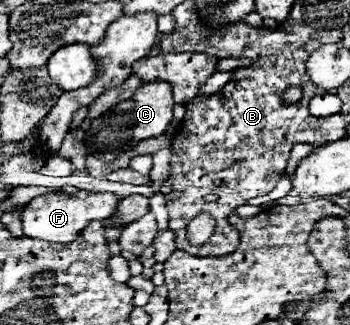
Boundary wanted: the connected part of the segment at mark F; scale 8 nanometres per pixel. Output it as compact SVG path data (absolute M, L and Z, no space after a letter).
M79 190L73 196L67 196L65 192L53 192L33 198L31 204L23 210L21 222L23 232L29 238L39 238L45 242L71 242L89 222L93 220L107 220L115 214L115 208L119 204L119 198L115 194L95 194L95 192L83 192Z

